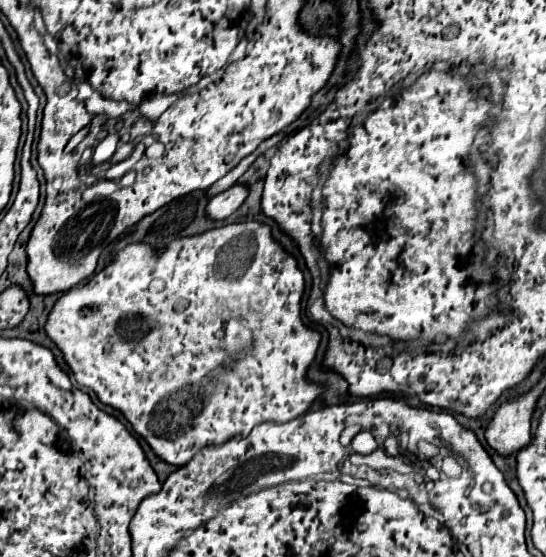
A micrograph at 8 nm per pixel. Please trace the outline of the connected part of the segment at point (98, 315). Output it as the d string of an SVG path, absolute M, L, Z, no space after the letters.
M256 220L234 222L234 224L206 230L204 234L196 234L192 238L176 238L164 250L152 250L152 246L144 242L128 244L126 248L116 252L112 262L106 264L106 268L102 268L98 274L94 274L84 286L72 288L56 300L56 304L48 314L44 330L46 336L62 350L64 360L70 366L76 382L94 390L102 404L110 404L112 408L120 410L122 416L132 424L134 432L148 442L152 452L162 462L182 468L190 462L190 458L200 448L208 444L222 444L236 434L248 436L250 430L262 422L290 422L294 418L304 416L310 410L310 406L324 394L326 386L318 382L310 382L306 376L308 366L316 358L322 336L320 332L308 328L302 322L300 316L302 296L304 296L304 276L298 268L298 262L274 240L270 226Z

